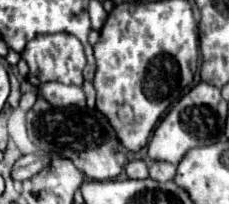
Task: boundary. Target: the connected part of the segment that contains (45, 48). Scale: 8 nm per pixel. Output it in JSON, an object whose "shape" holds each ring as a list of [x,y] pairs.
{"shape":[[[42,34],[28,42],[28,46],[20,54],[28,66],[30,74],[38,74],[40,82],[56,82],[62,80],[62,84],[76,84],[80,86],[84,82],[82,70],[86,66],[86,56],[80,40],[72,34]]]}

